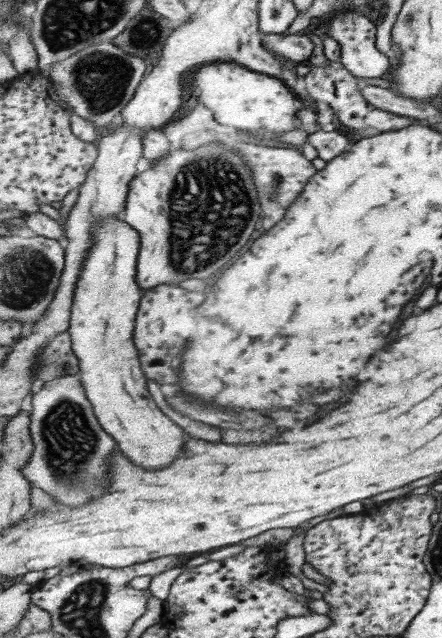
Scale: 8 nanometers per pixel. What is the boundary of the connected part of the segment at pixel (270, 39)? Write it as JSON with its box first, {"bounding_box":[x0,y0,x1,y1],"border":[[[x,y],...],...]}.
{"bounding_box":[263,32,321,64],"border":[[[302,32],[286,36],[281,33],[265,34],[263,44],[266,45],[266,48],[270,48],[273,52],[296,64],[303,60],[311,61],[315,48],[321,47],[321,43],[315,38]]]}

